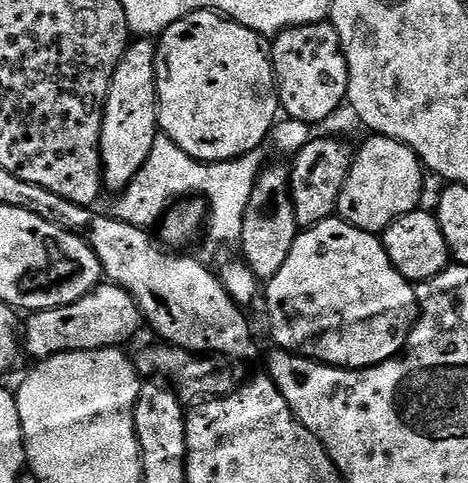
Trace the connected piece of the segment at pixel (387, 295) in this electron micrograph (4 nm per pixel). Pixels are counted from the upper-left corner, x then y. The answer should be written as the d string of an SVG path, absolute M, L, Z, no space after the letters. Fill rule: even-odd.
M329 218L318 222L313 228L305 228L297 235L294 246L290 246L290 255L286 257L282 270L274 274L272 280L267 281L268 288L268 332L277 349L293 353L297 356L305 356L311 360L318 360L321 364L329 364L335 368L373 368L375 364L381 364L392 357L400 355L404 351L404 344L412 333L413 323L418 315L416 306L416 289L413 281L401 274L394 262L390 262L390 254L386 254L384 241L377 233L363 232L354 226L350 226L339 218Z

